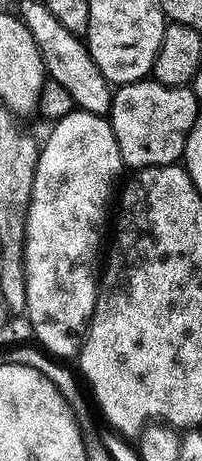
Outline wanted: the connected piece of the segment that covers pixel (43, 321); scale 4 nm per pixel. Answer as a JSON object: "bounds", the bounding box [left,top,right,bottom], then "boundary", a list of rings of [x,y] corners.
{"bounds":[25,111,123,359],"boundary":[[[74,111],[68,113],[63,119],[59,119],[58,121],[52,122],[51,128],[53,129],[49,133],[49,138],[46,141],[43,141],[43,144],[40,146],[39,152],[37,154],[37,166],[35,167],[35,183],[31,187],[31,203],[29,204],[29,214],[27,215],[27,239],[25,240],[25,274],[27,275],[27,303],[25,304],[25,313],[28,316],[28,319],[31,323],[31,327],[33,328],[33,336],[35,338],[36,344],[40,346],[44,352],[52,355],[57,359],[69,359],[65,357],[73,357],[76,358],[81,351],[81,342],[85,336],[85,330],[89,327],[89,321],[93,317],[93,308],[95,307],[95,303],[97,302],[97,290],[99,288],[99,258],[103,253],[103,245],[101,249],[101,232],[105,229],[105,220],[110,220],[111,217],[111,205],[109,209],[109,200],[114,200],[115,197],[115,189],[113,193],[113,184],[117,181],[117,176],[123,172],[123,166],[121,164],[121,156],[119,155],[119,143],[115,139],[115,135],[113,134],[113,126],[109,124],[108,120],[100,113],[82,113],[80,111]]]}

